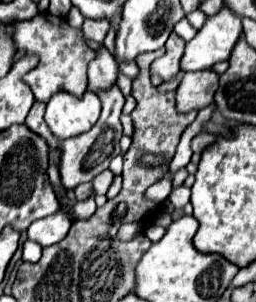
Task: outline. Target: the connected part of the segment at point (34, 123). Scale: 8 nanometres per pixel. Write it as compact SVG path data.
M34 101L34 105L32 105L32 109L30 109L30 113L28 113L28 117L26 117L26 125L34 131L34 133L38 133L38 135L42 135L46 141L48 141L48 145L50 147L58 147L58 139L54 139L54 135L50 135L50 129L48 129L48 125L44 123L44 103L36 103Z

